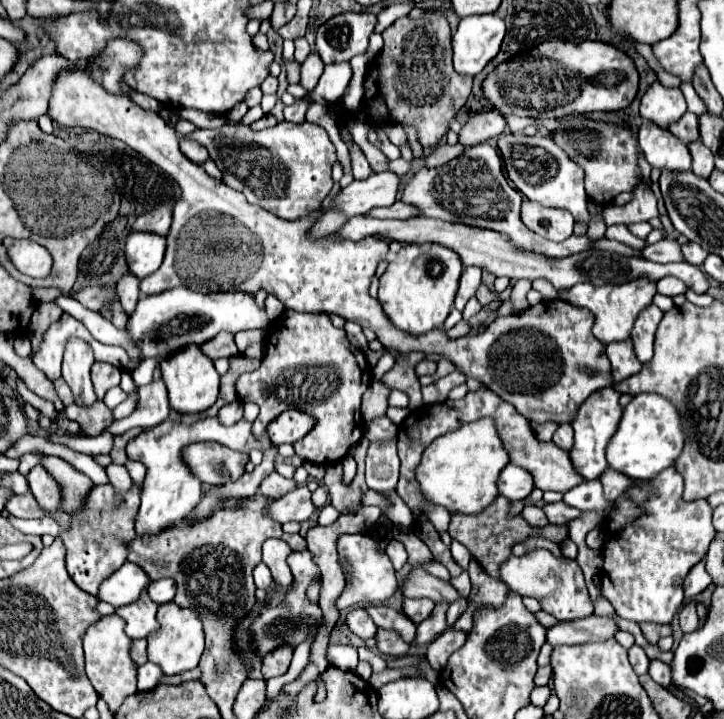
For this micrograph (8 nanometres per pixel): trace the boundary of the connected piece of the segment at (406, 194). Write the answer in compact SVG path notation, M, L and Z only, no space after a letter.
M489 143L467 147L457 159L449 161L443 171L415 171L403 189L401 201L417 207L423 217L499 231L503 235L509 235L509 241L519 251L531 251L545 257L569 257L573 253L587 251L593 243L587 235L571 235L561 243L553 243L545 237L535 237L535 233L531 233L523 225L519 215L523 195L507 183L503 175L501 155Z

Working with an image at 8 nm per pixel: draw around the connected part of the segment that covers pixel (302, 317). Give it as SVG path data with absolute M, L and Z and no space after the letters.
M285 311L277 321L279 331L273 335L269 333L265 339L265 355L261 367L253 373L243 373L237 379L237 397L247 403L257 403L261 407L259 417L253 423L253 435L261 439L269 421L279 417L287 409L299 409L313 417L317 417L317 425L302 439L294 443L295 453L306 461L327 465L333 461L341 461L349 449L363 437L363 421L361 421L361 395L371 383L371 367L365 361L363 353L355 349L345 329L337 329L331 325L327 313L293 313Z

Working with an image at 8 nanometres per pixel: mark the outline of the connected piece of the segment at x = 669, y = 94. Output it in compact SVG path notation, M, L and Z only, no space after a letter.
M655 81L641 99L641 117L667 129L671 123L677 123L687 111L681 89L667 89Z

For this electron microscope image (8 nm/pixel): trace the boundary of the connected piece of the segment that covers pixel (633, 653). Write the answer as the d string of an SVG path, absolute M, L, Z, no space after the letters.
M633 645L629 649L629 661L631 661L631 665L633 665L633 669L635 669L637 675L645 675L647 669L649 669L649 663L651 663L649 657L645 655L645 651L639 645Z

